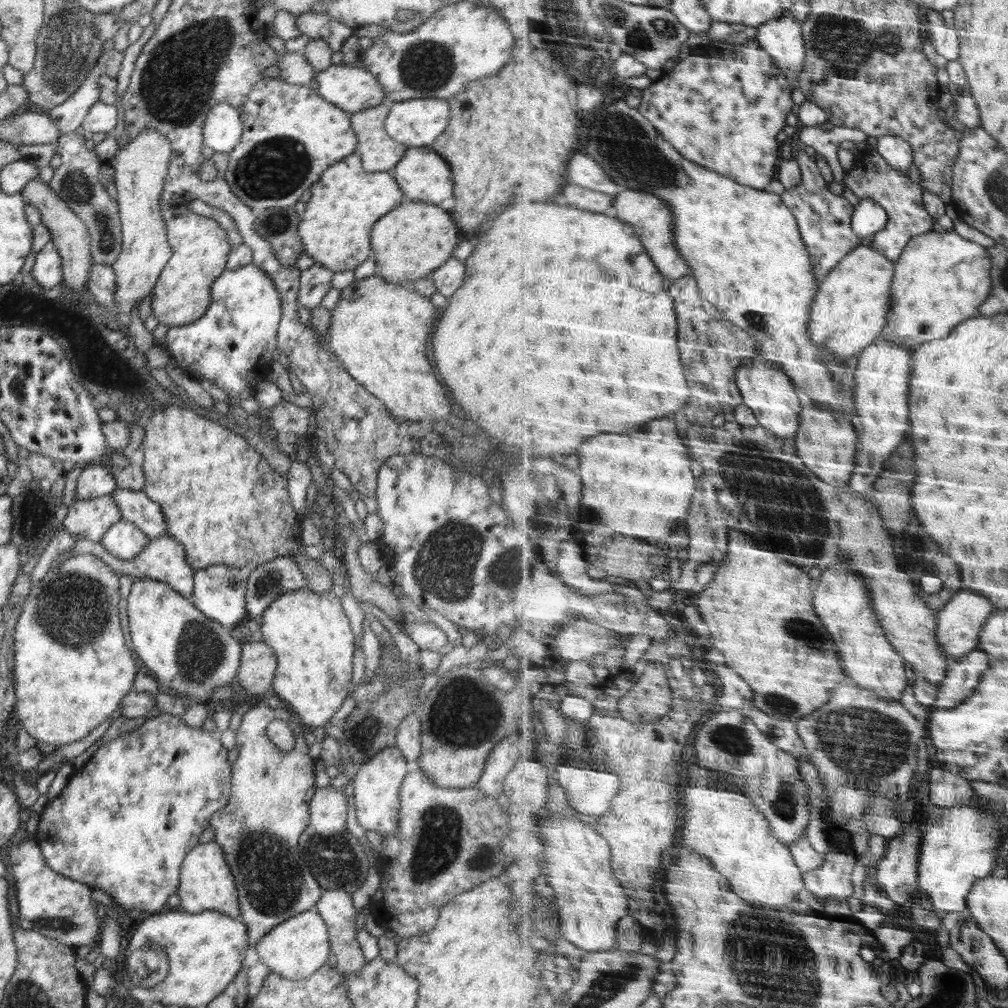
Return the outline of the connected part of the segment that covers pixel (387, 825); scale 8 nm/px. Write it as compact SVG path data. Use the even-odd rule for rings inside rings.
M386 747L381 751L378 751L377 755L371 756L364 764L361 764L359 767L354 767L357 771L352 780L350 780L350 783L354 787L353 797L356 806L356 818L360 826L366 831L374 831L382 837L394 836L394 834L398 832L400 785L408 772L405 756L401 753L401 750L398 747Z

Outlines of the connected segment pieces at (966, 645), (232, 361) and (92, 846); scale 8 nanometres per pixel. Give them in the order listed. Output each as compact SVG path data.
M963 590L943 608L941 612L941 627L938 629L937 637L944 645L952 663L976 651L981 644L981 632L989 626L990 619L998 612L996 604L988 596L975 591Z
M250 263L236 269L224 269L224 272L222 272L222 274L212 283L210 304L206 309L206 312L192 324L169 327L166 334L166 341L163 345L169 353L170 358L174 359L176 364L180 366L180 368L184 369L184 372L187 372L190 376L196 376L198 379L205 378L206 380L209 380L212 384L215 384L218 388L224 390L234 404L239 394L242 394L246 388L254 389L254 386L258 382L269 378L272 363L274 362L272 356L277 352L276 335L281 316L282 309L280 295L278 294L273 280L261 268L258 268L255 264Z
M162 713L147 717L136 730L121 734L105 744L100 744L91 759L83 766L75 768L66 786L60 794L41 810L38 831L34 840L40 845L41 855L48 866L62 876L88 885L91 890L102 888L114 903L124 910L140 910L141 912L162 912L167 908L166 899L177 894L179 887L180 867L186 853L198 844L198 839L204 830L210 826L211 816L227 805L231 791L231 765L228 763L228 749L220 742L220 738L202 727L188 726L178 715Z

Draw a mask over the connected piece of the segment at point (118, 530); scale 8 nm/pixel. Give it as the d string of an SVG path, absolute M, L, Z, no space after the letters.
M120 520L107 528L101 543L104 549L123 560L135 558L150 540L135 524Z

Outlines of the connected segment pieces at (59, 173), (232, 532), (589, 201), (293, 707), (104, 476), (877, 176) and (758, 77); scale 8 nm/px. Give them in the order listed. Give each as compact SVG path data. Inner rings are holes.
M76 131L59 136L55 154L60 154L61 164L55 169L48 185L87 226L93 262L112 266L122 250L119 210L117 202L108 195L98 178L104 163L98 159L95 151L88 150L86 138Z
M168 405L168 406L165 406L161 411L156 412L156 414L154 414L154 416L145 423L143 428L145 430L145 434L142 439L142 450L144 450L144 460L141 467L143 468L145 481L144 481L144 486L141 488L141 491L145 492L148 495L148 498L150 498L150 500L157 502L160 505L160 508L162 509L162 512L164 513L165 521L167 524L167 534L170 537L172 537L174 540L177 540L180 544L182 544L182 547L184 547L184 551L186 551L186 561L188 562L188 565L190 565L190 567L193 570L222 564L228 567L246 569L248 572L252 572L253 570L256 570L258 566L268 563L278 557L294 556L294 554L296 554L298 550L304 550L304 552L306 552L306 556L308 556L310 560L320 561L320 556L322 556L322 554L326 553L329 549L332 548L332 541L327 541L327 542L323 541L320 546L306 546L302 542L302 539L300 536L301 530L299 529L300 516L294 510L294 507L291 505L291 498L288 492L289 486L288 486L287 477L286 476L282 477L281 475L278 475L278 473L276 473L276 471L274 471L274 469L272 469L270 465L268 465L268 462L266 461L266 459L264 459L264 457L262 457L260 453L256 452L256 450L248 444L248 442L243 436L240 436L239 434L234 434L234 431L230 432L230 427L224 425L224 422L221 422L220 424L218 424L218 422L215 422L215 417L214 417L214 422L212 422L212 419L206 420L206 418L202 418L202 415L199 413L199 411L196 412L196 411L193 411L192 409L188 409L186 407L181 407L178 405Z
M568 184L565 188L566 190L562 192L562 196L568 198L568 202L565 203L569 206L598 213L614 210L616 195L572 184Z
M307 588L282 594L274 599L262 614L262 642L274 651L277 660L272 682L275 696L282 704L300 717L305 728L314 729L329 722L352 690L352 655L354 634L350 622L342 609L341 598L334 595L318 594Z
M85 465L76 484L75 496L81 500L88 500L111 494L116 489L115 476L107 466Z
M877 148L861 153L855 167L847 171L845 184L860 200L873 198L888 211L890 216L888 226L877 232L871 238L871 243L872 247L885 253L894 261L901 259L914 237L932 232L938 226L936 218L926 209L925 188L921 183L914 182L904 171L895 169Z
M756 38L746 44L739 45L739 47L740 50L734 50L734 52L730 52L730 50L722 52L720 56L712 58L712 62L709 62L709 55L702 56L696 54L690 54L684 60L674 62L666 69L666 72L659 80L643 90L641 106L638 110L648 118L648 120L654 123L654 126L660 130L665 140L668 140L684 156L689 157L690 160L710 170L722 173L724 176L729 176L745 185L757 188L758 190L764 190L778 177L778 170L783 161L781 149L784 145L784 143L778 140L778 134L784 132L784 128L788 126L788 114L790 114L790 112L796 112L798 106L794 104L794 100L792 100L792 91L794 88L790 86L790 82L788 82L788 78L786 78L786 72L779 68L775 58L762 46L762 43Z

